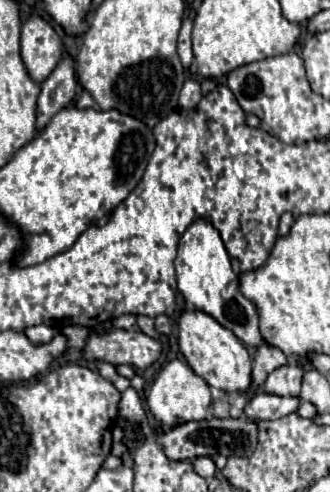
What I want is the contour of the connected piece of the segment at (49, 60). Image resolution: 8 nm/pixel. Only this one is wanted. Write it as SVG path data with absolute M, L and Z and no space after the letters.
M30 16L22 26L20 54L30 78L44 82L62 58L62 40L46 20Z

